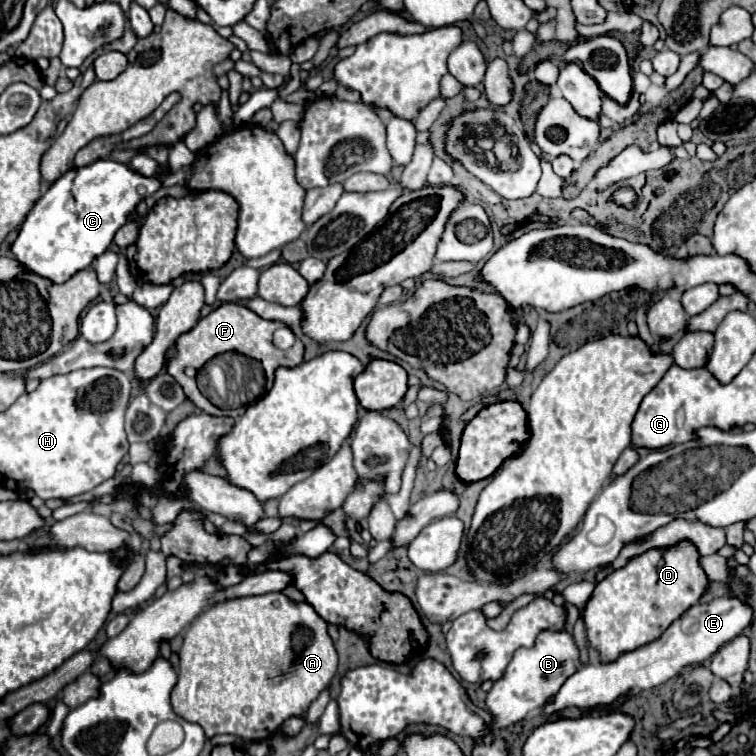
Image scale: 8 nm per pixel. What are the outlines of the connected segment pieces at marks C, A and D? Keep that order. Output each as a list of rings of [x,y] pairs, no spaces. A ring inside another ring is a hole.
[[[111,159],[95,161],[81,169],[73,167],[59,177],[29,211],[11,251],[25,271],[51,279],[53,283],[65,283],[77,271],[91,267],[91,263],[107,251],[117,229],[125,225],[127,215],[135,211],[137,203],[161,187],[159,179],[141,177],[127,165]]]
[[[283,593],[223,599],[223,601],[213,603],[211,607],[207,607],[201,615],[197,615],[195,623],[183,635],[183,645],[179,651],[179,679],[177,679],[177,685],[171,693],[171,705],[179,717],[183,717],[185,721],[201,725],[205,729],[207,739],[211,739],[215,735],[235,735],[235,737],[241,737],[243,741],[267,741],[271,735],[275,735],[281,729],[281,725],[289,717],[295,717],[295,715],[301,717],[307,711],[307,707],[311,705],[311,701],[315,701],[319,697],[319,693],[327,689],[327,685],[331,683],[335,673],[337,673],[337,651],[335,651],[333,641],[327,633],[327,623],[315,613],[315,609],[309,603],[295,603],[289,597],[285,597]],[[273,601],[279,601],[281,605],[273,607],[271,605]]]
[[[683,541],[675,549],[651,549],[595,585],[581,617],[585,621],[587,643],[599,653],[603,663],[653,643],[677,617],[699,601],[705,593],[707,577],[703,577],[697,561],[697,549]]]

